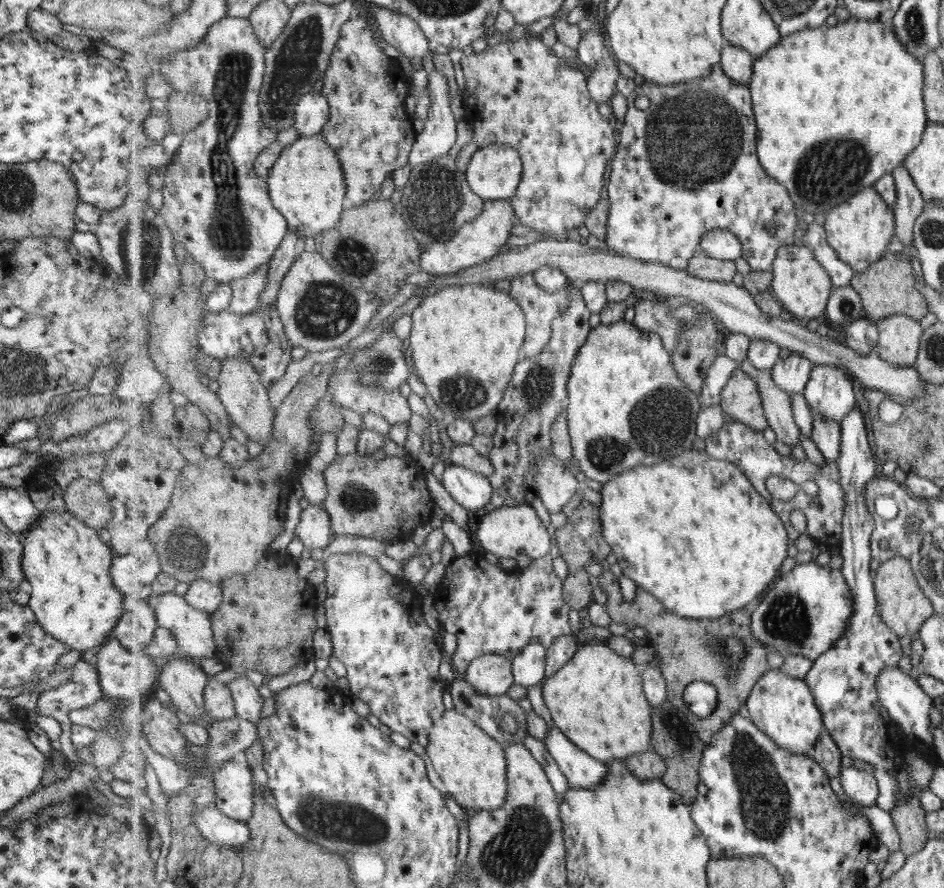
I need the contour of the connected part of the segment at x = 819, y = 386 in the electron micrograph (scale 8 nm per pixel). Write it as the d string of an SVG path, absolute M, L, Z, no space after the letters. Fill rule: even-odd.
M815 364L811 378L807 383L807 389L803 392L808 405L815 417L833 419L840 422L855 408L855 386L853 377L846 367L836 365Z

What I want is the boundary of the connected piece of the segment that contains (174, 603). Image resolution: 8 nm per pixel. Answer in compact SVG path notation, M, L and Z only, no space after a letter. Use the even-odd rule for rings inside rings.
M165 584L149 596L150 605L155 609L158 627L165 627L175 633L179 654L185 658L198 661L201 658L213 658L215 650L219 650L212 633L212 618L207 612L193 608L187 604L183 596L172 592Z

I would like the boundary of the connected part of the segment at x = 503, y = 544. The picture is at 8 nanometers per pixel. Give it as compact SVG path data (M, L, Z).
M512 505L511 508L497 507L495 511L485 514L478 526L476 538L483 547L483 552L505 559L514 559L522 554L533 561L543 559L549 556L551 547L556 544L554 531L543 524L535 508L530 505Z

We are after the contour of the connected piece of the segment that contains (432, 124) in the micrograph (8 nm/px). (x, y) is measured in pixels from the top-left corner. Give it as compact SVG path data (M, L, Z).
M433 72L428 76L431 106L424 129L416 139L410 152L410 166L418 170L428 166L435 159L446 155L457 142L457 122L451 110L449 80L443 72Z

